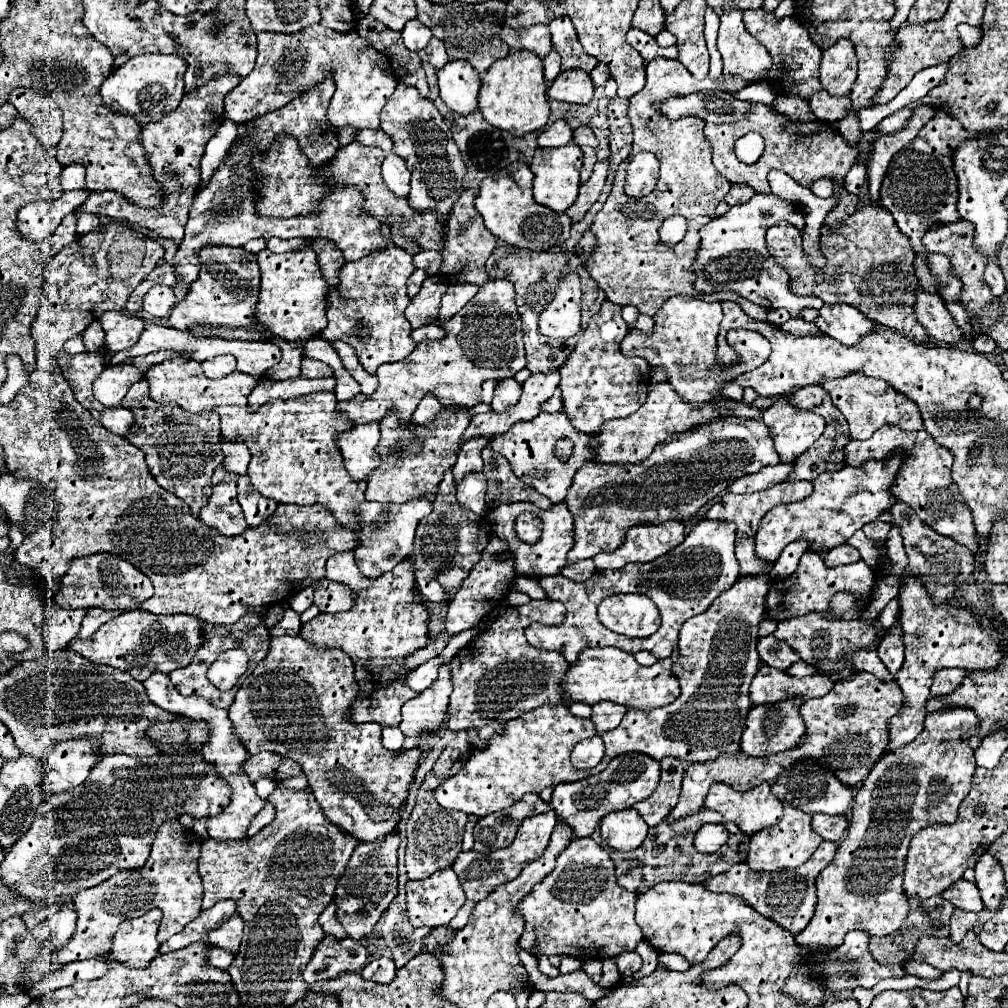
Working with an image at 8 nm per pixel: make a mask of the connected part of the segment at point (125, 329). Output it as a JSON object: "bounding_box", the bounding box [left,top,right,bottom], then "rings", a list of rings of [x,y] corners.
{"bounding_box":[99,311,143,353],"rings":[[[107,311],[99,317],[99,323],[105,331],[103,353],[119,353],[131,349],[139,335],[143,333],[143,321],[139,317],[129,317],[121,311]]]}

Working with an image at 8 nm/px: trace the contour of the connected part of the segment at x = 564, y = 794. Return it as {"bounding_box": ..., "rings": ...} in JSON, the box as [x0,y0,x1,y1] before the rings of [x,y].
{"bounding_box":[551,753,659,837],"rings":[[[627,753],[615,757],[607,769],[599,775],[587,777],[585,781],[575,783],[561,783],[553,791],[551,807],[559,821],[571,827],[575,837],[591,837],[597,829],[599,821],[613,811],[631,809],[635,803],[647,799],[659,783],[659,763],[643,753]]]}

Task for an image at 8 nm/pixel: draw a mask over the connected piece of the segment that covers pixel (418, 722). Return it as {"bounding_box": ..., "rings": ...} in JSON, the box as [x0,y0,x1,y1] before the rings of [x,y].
{"bounding_box":[399,665,451,751],"rings":[[[449,665],[439,669],[437,681],[425,689],[419,697],[403,705],[403,721],[399,729],[405,735],[401,751],[417,749],[417,737],[423,733],[435,733],[441,729],[441,723],[447,717],[447,705],[451,695],[451,671]]]}

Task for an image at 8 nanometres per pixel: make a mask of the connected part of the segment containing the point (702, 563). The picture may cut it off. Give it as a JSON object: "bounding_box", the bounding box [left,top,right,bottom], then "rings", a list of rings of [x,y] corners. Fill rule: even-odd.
{"bounding_box":[525,519,739,663],"rings":[[[703,519],[691,529],[691,533],[685,537],[681,545],[677,545],[667,555],[651,563],[629,563],[617,571],[611,571],[611,569],[597,571],[591,579],[583,583],[569,581],[563,575],[541,577],[539,583],[543,591],[547,593],[549,599],[561,601],[565,605],[567,617],[565,617],[565,623],[559,627],[531,625],[529,629],[525,629],[527,641],[533,647],[563,653],[569,663],[577,661],[577,653],[581,649],[607,646],[623,649],[629,654],[635,654],[636,651],[641,650],[649,651],[657,659],[667,659],[677,649],[681,625],[687,619],[703,613],[719,593],[723,593],[725,589],[729,589],[729,585],[733,585],[733,581],[737,581],[739,563],[735,559],[735,533],[737,533],[737,527],[733,523]],[[617,593],[643,593],[651,597],[663,617],[659,631],[645,639],[631,639],[603,627],[601,621],[597,619],[597,607],[605,597],[617,595]]]}

